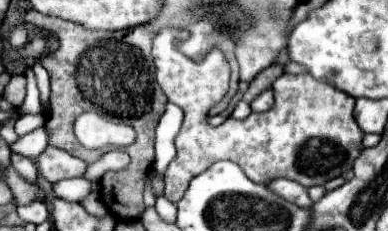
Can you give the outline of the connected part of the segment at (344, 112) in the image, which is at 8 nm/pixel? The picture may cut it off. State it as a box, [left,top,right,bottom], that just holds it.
[153,27,363,203]

